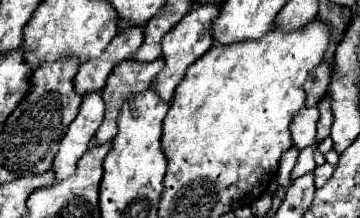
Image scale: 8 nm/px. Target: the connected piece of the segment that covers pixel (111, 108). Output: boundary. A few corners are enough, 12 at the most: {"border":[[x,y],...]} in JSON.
{"border":[[123,60],[113,68],[101,98],[105,118],[91,146],[117,134],[123,102],[149,90],[155,62]]}

